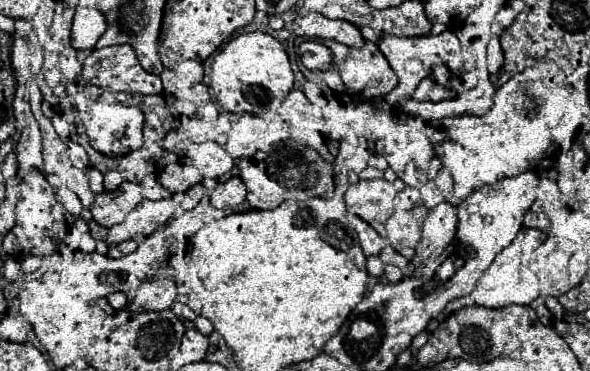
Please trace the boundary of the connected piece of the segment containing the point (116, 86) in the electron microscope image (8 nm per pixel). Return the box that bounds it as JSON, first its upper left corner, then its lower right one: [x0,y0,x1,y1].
[82,46,163,94]

